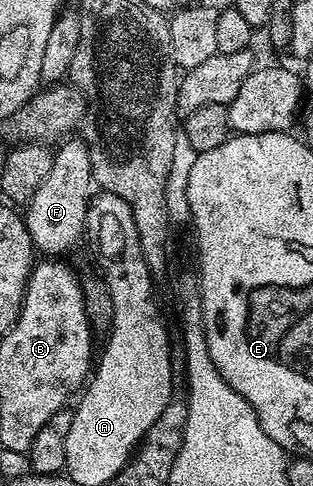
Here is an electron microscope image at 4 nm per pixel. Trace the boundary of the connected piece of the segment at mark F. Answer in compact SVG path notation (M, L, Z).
M74 138L65 139L55 149L50 174L41 182L38 190L34 190L23 213L24 225L28 228L33 249L37 253L44 252L40 254L47 254L52 258L59 257L64 254L60 252L75 246L80 231L83 228L85 231L90 201L94 196L94 191L92 192L94 181L87 143L80 138L70 139Z

